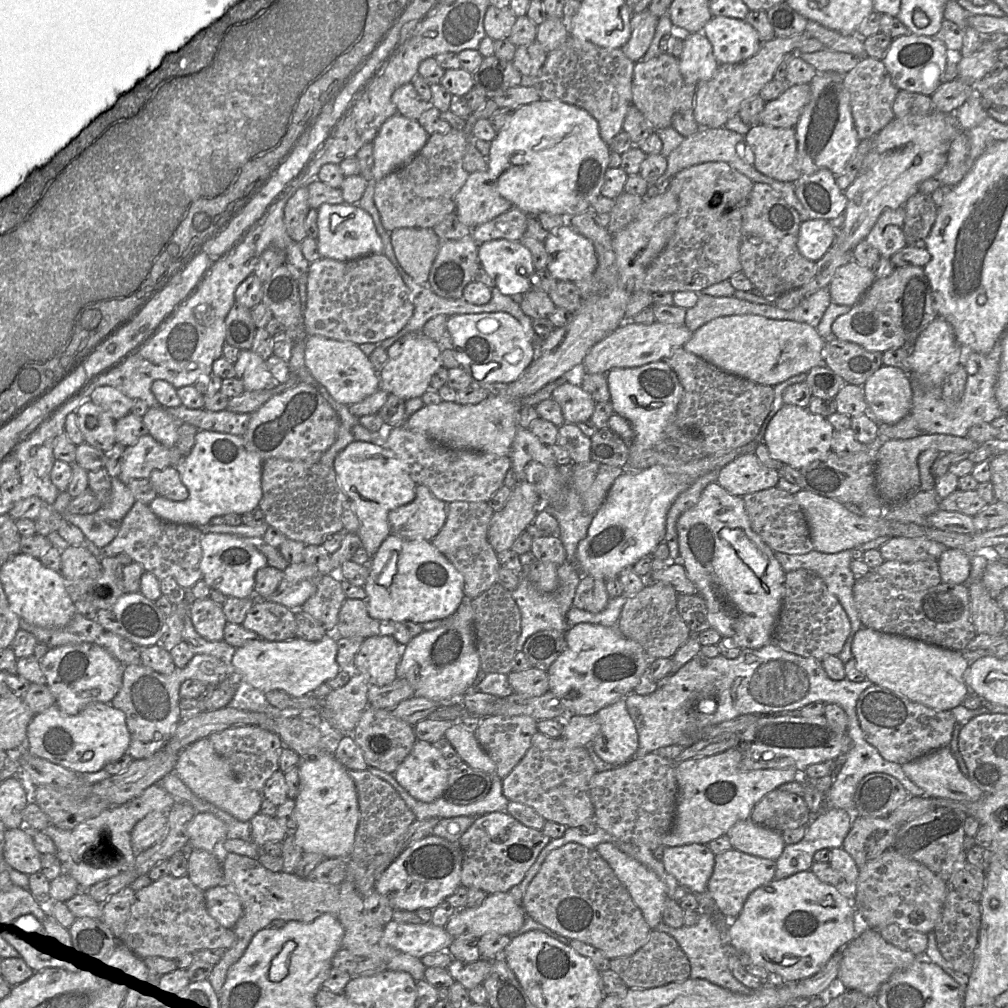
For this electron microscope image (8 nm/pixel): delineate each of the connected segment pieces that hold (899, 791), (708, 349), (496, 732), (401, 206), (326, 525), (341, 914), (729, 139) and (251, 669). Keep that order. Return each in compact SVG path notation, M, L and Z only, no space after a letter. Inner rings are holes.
M872 773L864 777L857 786L852 814L854 818L887 818L909 797L909 792L893 776Z
M732 315L714 319L695 330L683 349L730 375L774 387L823 364L825 342L816 328L806 323Z
M492 715L481 720L475 736L494 761L496 766L495 775L504 778L524 757L537 731L537 721L530 716Z
M463 130L430 135L425 146L411 160L375 183L374 201L385 230L434 229L455 211L456 194L468 177L463 156L469 143L470 135Z
M270 458L263 461L261 486L262 498L258 507L264 513L264 521L282 532L286 538L305 545L322 545L328 537L344 530L341 515L348 497L340 487L334 467L321 462Z
M233 853L222 854L221 868L223 884L238 896L243 911L233 927L236 941L208 976L217 992L223 987L228 969L242 957L257 932L275 920L308 923L323 914L332 914L338 919L344 930L341 948L348 950L356 958L380 959L386 963L386 970L407 972L416 981L424 978L426 966L420 958L401 953L384 942L384 926L378 925L364 910L364 897L355 890L354 883L347 880L338 884L312 882L294 873L272 872L262 866L258 858Z
M699 126L699 130L697 132L685 138L684 141L669 154L667 157L667 168L664 174L657 180L654 185L658 187L661 192L663 192L668 188L671 178L676 173L687 167L706 162L727 163L738 172L748 177L754 183L764 183L769 185L797 211L801 222L811 220L808 213L796 196L794 183L778 181L759 172L753 165L753 157L748 145L745 142L745 135L725 129L724 127L708 128Z
M328 633L316 642L297 637L286 641L267 641L258 638L236 648L231 665L244 682L263 693L281 690L292 698L310 696L317 687L340 672L336 661L337 638L332 636L334 634Z

